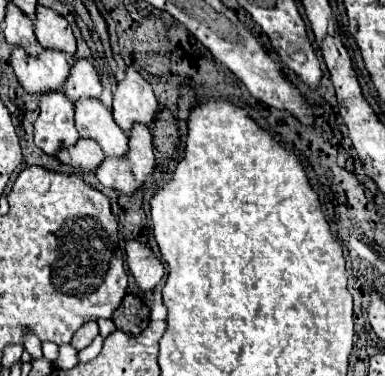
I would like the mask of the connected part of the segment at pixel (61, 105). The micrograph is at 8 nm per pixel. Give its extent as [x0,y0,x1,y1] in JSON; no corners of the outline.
[34,92,78,156]

